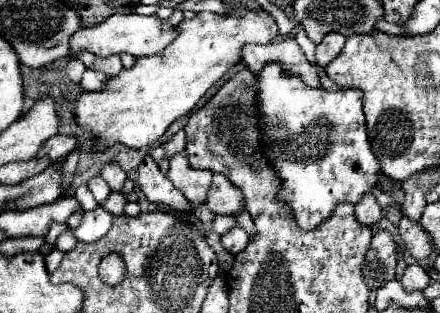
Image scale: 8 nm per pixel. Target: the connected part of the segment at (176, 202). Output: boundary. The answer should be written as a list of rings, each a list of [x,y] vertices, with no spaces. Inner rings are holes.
[[[149,155],[143,159],[137,171],[139,171],[137,185],[141,187],[141,191],[151,203],[157,203],[159,207],[175,209],[185,215],[191,213],[191,203],[187,201],[187,197],[173,187],[173,183],[159,171],[157,163]]]

